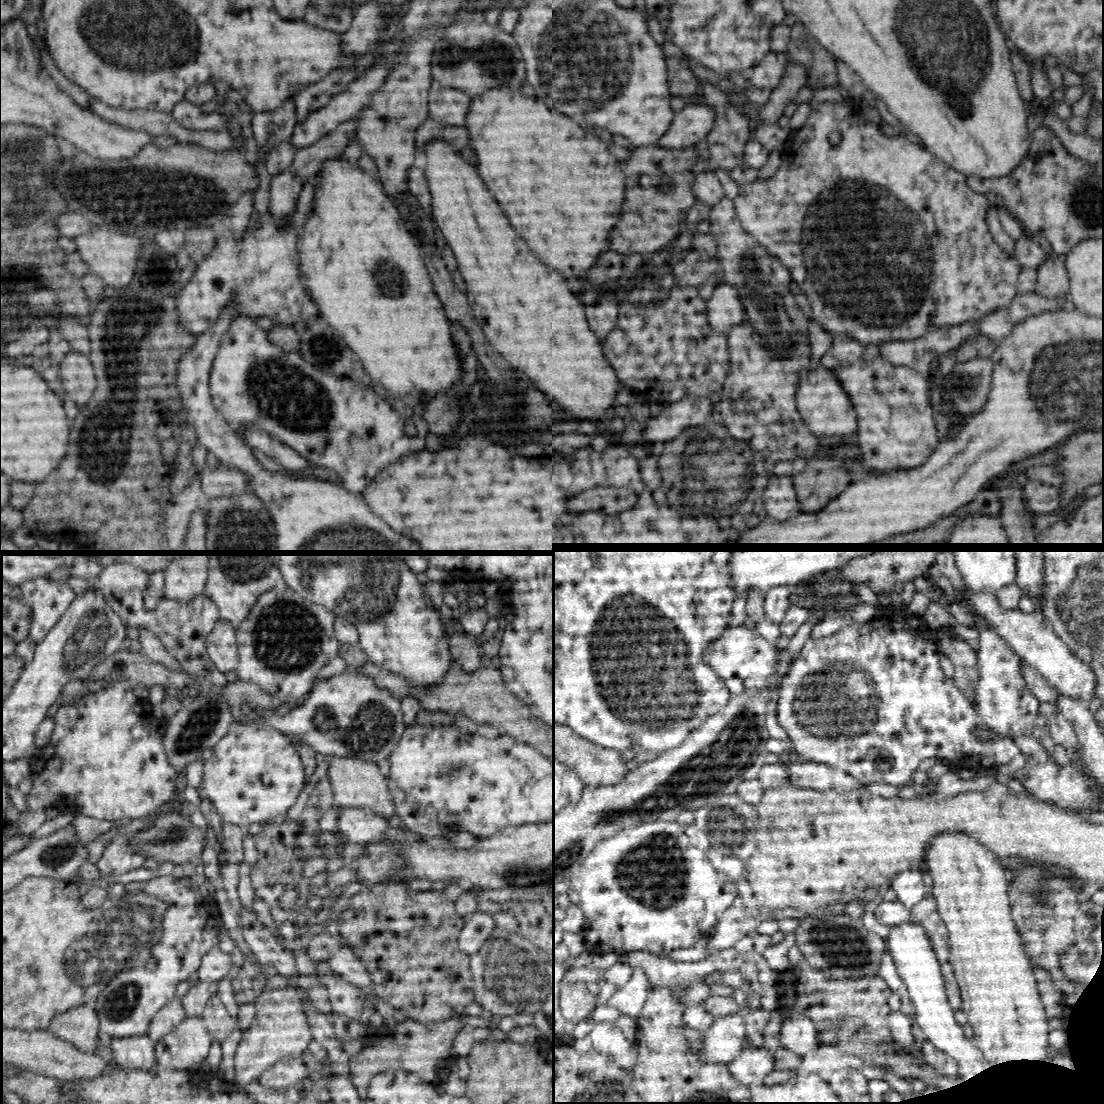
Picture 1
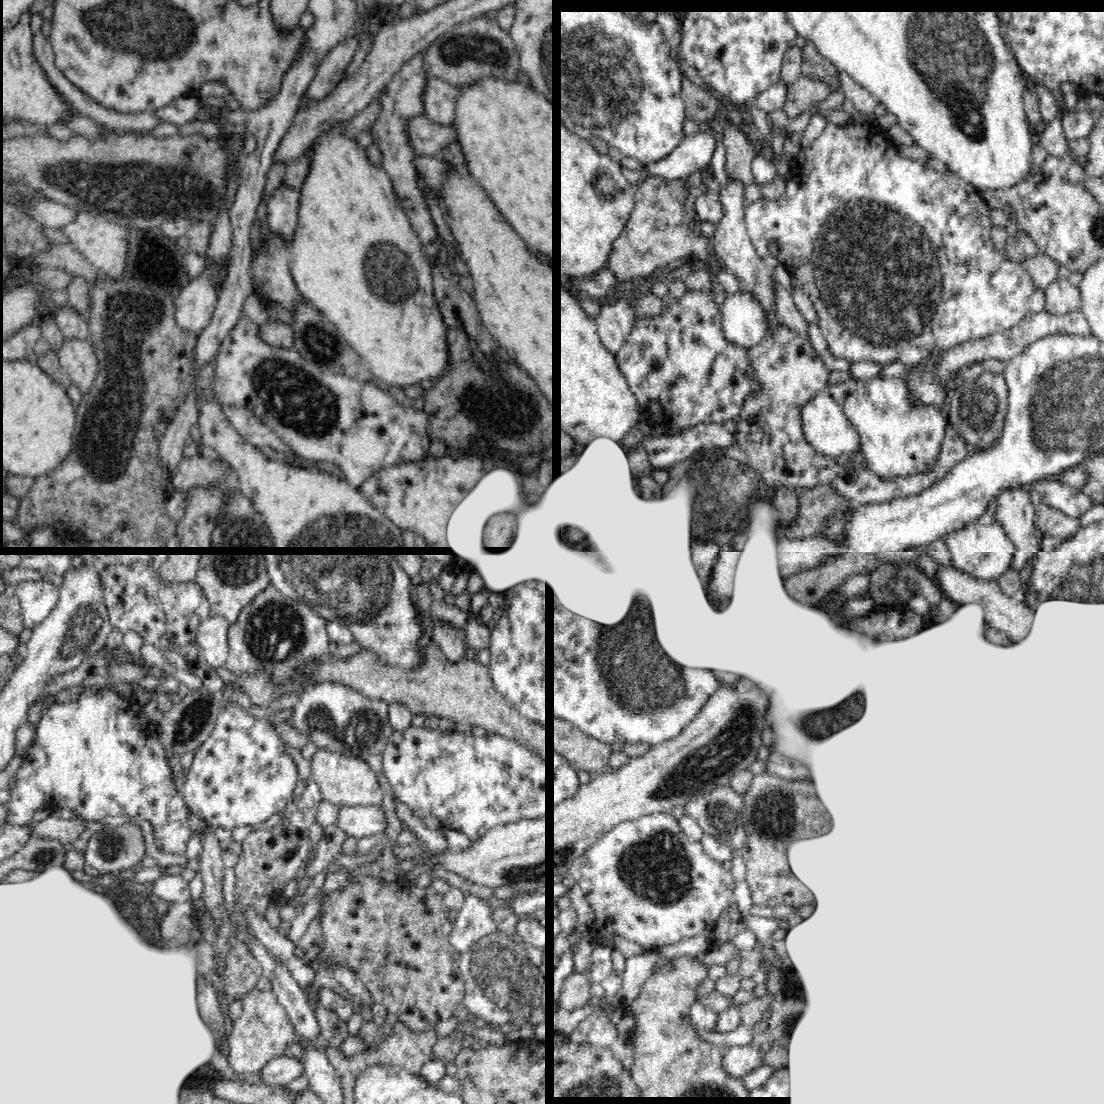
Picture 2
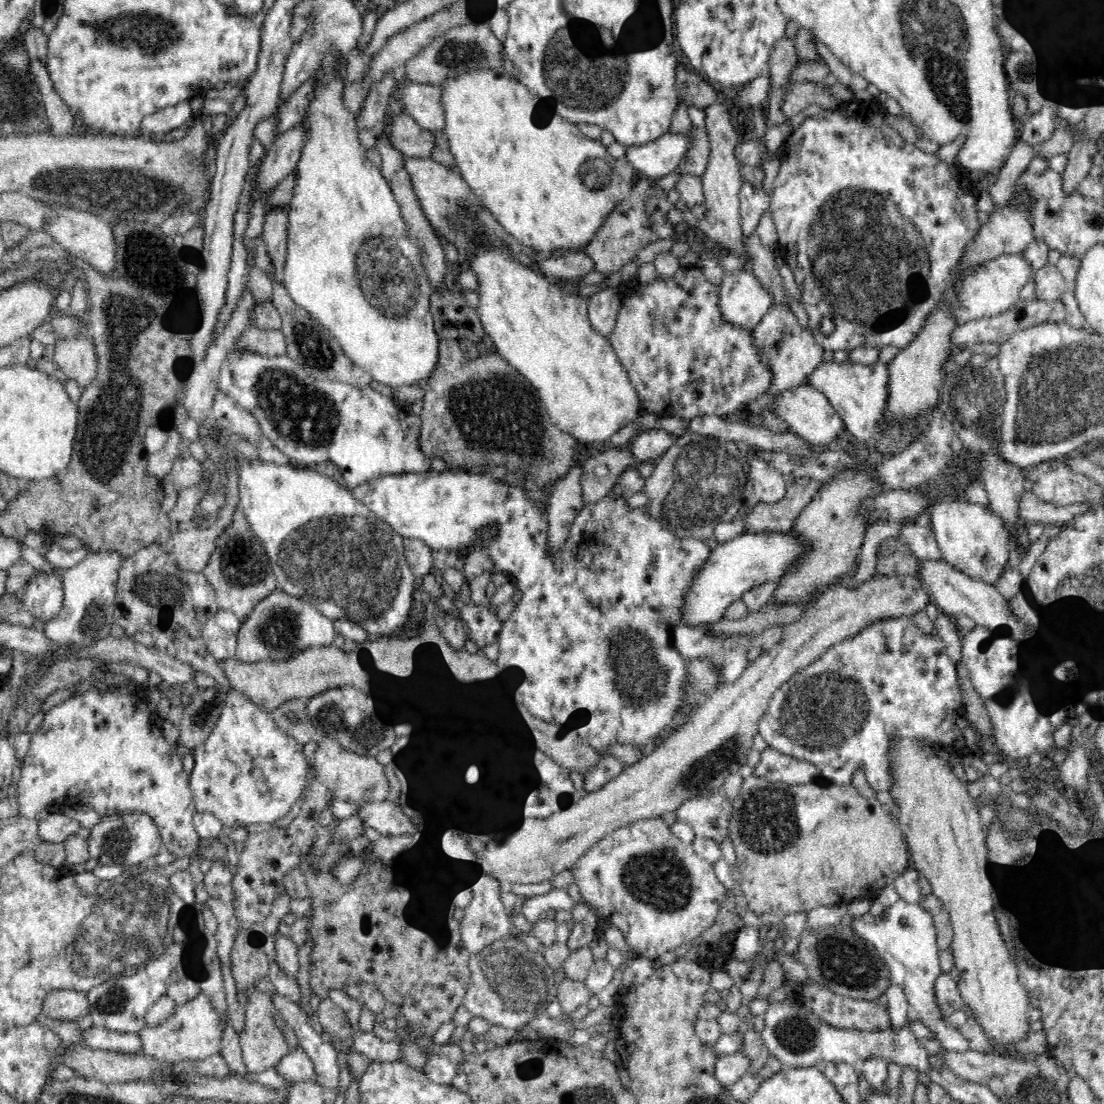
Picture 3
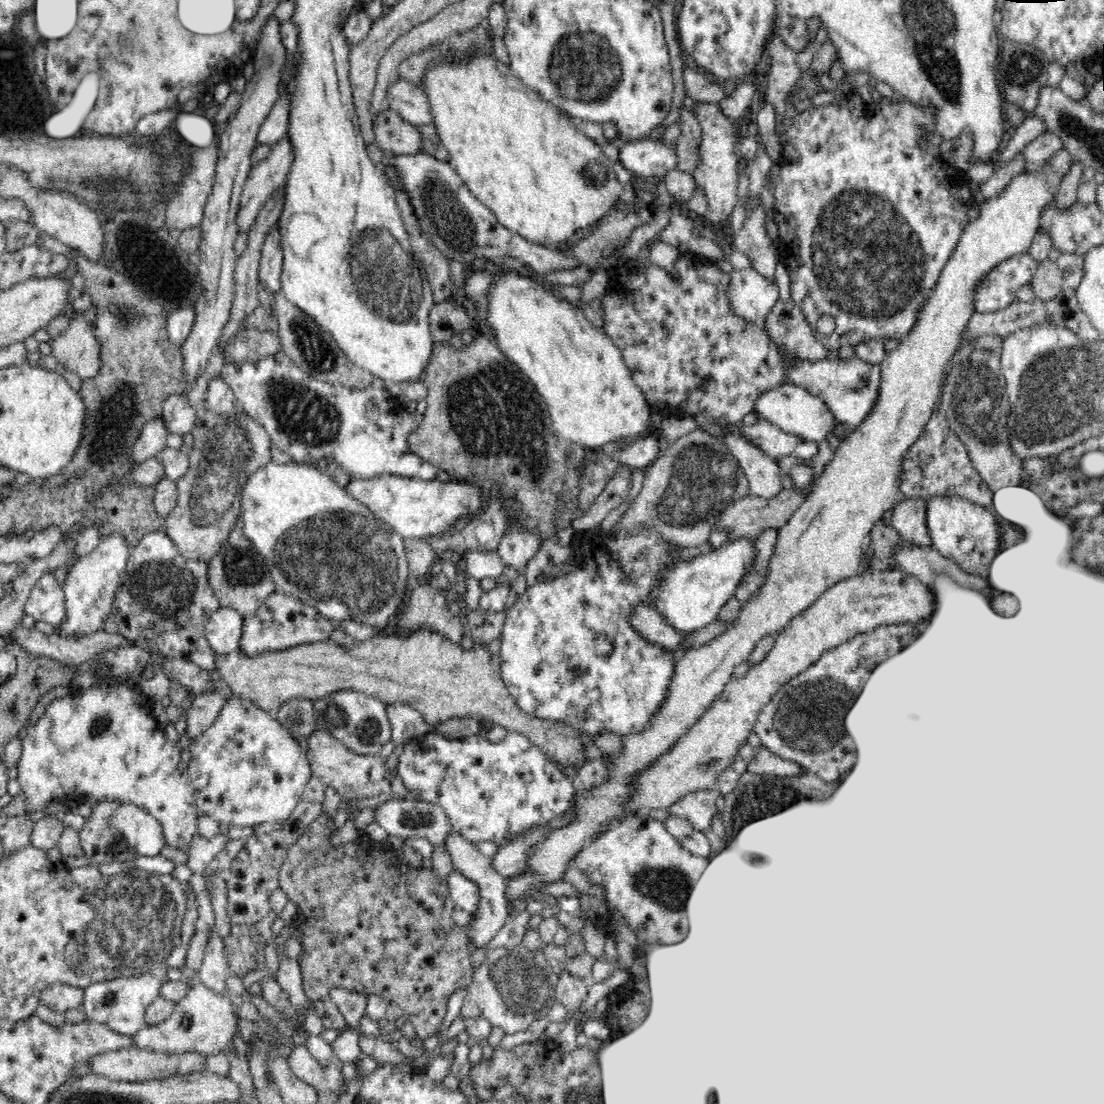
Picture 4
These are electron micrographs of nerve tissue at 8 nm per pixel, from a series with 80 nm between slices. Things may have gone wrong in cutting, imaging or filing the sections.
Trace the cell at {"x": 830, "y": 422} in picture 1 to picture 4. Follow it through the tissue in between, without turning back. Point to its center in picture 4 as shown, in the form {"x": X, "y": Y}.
{"x": 794, "y": 410}

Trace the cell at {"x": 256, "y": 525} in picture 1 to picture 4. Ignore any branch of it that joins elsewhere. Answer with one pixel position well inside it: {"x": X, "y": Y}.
{"x": 239, "y": 574}

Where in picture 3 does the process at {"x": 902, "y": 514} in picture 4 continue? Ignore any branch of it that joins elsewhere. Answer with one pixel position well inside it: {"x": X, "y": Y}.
{"x": 919, "y": 536}

